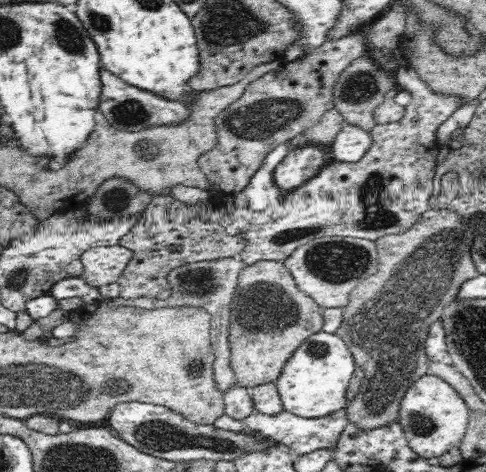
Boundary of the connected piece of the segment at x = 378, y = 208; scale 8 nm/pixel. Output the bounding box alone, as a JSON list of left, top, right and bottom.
[220,66,462,265]

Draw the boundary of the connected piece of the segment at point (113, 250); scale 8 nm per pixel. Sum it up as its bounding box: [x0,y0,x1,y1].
[80,244,132,288]

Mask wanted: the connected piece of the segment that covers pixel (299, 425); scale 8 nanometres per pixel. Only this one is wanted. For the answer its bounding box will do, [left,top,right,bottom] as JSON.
[243,409,349,456]

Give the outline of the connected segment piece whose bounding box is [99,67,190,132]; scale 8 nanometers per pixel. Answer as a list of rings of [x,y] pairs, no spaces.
[[[101,68],[102,94],[100,96],[100,110],[107,121],[114,128],[126,131],[140,131],[148,126],[160,126],[160,124],[182,124],[186,118],[190,118],[190,111],[183,102],[168,100],[148,90],[129,85],[119,76],[109,70]]]

